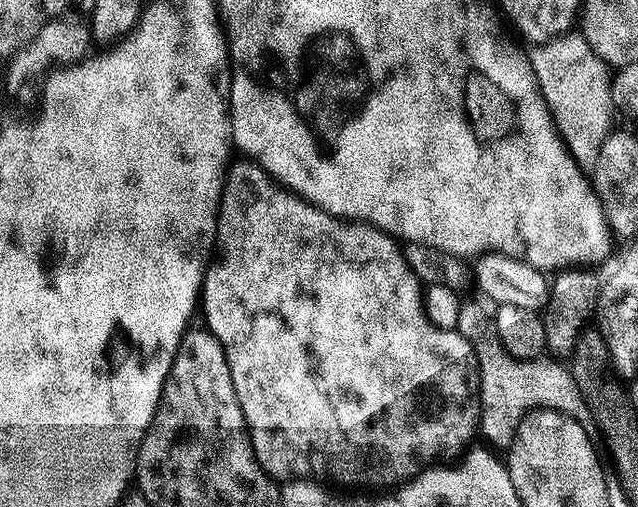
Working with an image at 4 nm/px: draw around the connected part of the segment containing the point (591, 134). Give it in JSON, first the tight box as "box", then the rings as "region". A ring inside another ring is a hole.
{"box":[528,31,616,170],"region":[[[578,31],[561,33],[543,45],[533,46],[528,56],[534,77],[548,103],[548,111],[566,150],[582,170],[593,170],[600,155],[600,147],[604,147],[604,139],[608,139],[615,128],[616,106],[610,94],[611,66],[602,61],[600,55],[592,51],[592,47],[588,47]]]}

